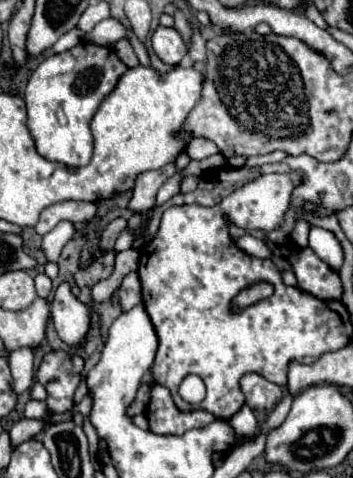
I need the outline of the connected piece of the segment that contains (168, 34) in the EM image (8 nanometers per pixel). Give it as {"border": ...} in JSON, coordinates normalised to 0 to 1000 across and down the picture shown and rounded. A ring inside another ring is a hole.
{"border":[[[450,54],[433,71],[433,105],[439,113],[479,138],[507,138],[518,117],[530,113],[530,96],[496,59]]]}

